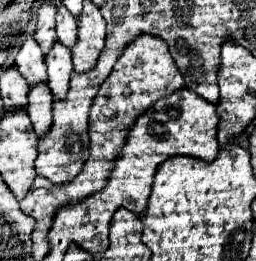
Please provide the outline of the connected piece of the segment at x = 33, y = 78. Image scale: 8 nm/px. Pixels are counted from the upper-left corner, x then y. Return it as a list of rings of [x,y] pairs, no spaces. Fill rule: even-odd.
[[[26,37],[24,45],[20,47],[16,55],[16,67],[20,75],[26,79],[28,85],[38,85],[38,83],[48,83],[46,75],[46,61],[42,49],[36,45],[34,37]]]

